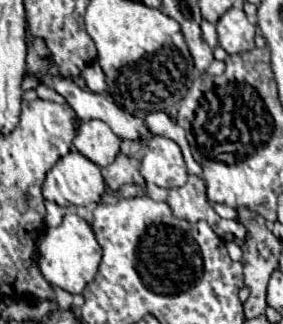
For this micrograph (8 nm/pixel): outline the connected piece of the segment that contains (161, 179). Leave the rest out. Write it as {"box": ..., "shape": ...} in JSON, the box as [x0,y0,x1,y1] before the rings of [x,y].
{"box":[141,135,187,187],"shape":[[[153,135],[145,145],[141,175],[157,187],[181,187],[187,181],[187,167],[179,145],[167,137]]]}

